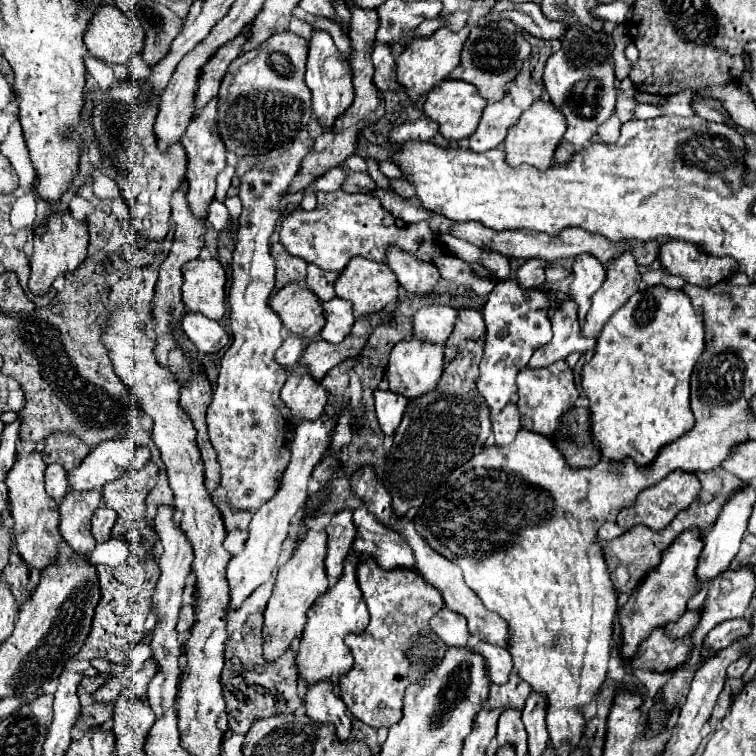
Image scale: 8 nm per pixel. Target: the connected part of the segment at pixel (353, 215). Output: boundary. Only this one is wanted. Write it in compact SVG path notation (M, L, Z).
M336 190L316 192L316 198L318 206L312 212L298 208L282 220L280 242L292 256L300 256L322 270L342 272L348 260L352 260L354 256L384 262L384 252L388 252L388 244L396 244L398 248L404 248L404 252L418 256L418 260L430 264L446 254L446 248L438 242L438 232L432 232L428 224L406 224L404 228L398 228L396 218L374 196Z

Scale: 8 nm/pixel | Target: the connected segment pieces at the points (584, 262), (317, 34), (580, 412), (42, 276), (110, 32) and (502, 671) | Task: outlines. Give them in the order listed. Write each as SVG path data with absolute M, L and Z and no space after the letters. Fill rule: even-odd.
M576 256L572 264L572 276L574 282L570 284L570 298L574 298L578 304L578 318L582 322L590 308L590 298L606 278L606 270L596 256Z
M312 28L310 52L306 64L306 84L312 90L312 108L322 124L332 126L336 116L340 116L354 100L354 84L352 84L352 68L346 56L334 46L332 36L326 30Z
M572 408L562 416L562 420L568 424L570 434L556 434L554 442L566 456L568 464L572 468L586 468L596 466L600 462L600 448L592 444L592 432L590 432L590 418L592 414L588 408Z
M70 212L66 214L54 214L50 216L50 222L44 230L38 230L34 234L34 254L30 260L30 282L28 288L34 296L44 296L52 288L54 280L60 274L72 274L86 258L86 248L88 248L88 228L86 224L78 224Z
M102 6L84 34L90 54L108 64L126 64L134 52L144 50L144 28L116 6Z
M478 642L474 646L476 652L480 652L486 658L488 664L488 678L494 684L506 684L510 672L512 672L512 656L504 646L488 644L488 642Z

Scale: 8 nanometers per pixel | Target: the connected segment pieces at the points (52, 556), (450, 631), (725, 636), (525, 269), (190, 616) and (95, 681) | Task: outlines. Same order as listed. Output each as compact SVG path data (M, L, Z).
M32 452L26 456L18 456L16 464L6 476L8 500L10 500L10 510L14 518L14 542L24 564L30 570L38 570L38 572L58 562L58 546L64 542L64 538L58 534L60 532L58 504L44 490L44 470L46 470L46 464L42 460L42 454Z
M442 608L432 620L430 620L432 632L446 644L446 646L466 646L470 632L466 628L464 616Z
M748 618L726 620L724 624L718 624L718 626L712 628L712 632L704 638L704 644L702 644L702 660L708 660L708 658L714 656L718 650L726 648L734 638L738 638L740 634L748 634L748 632L750 632L750 620L748 620Z
M530 258L526 260L518 270L516 270L516 278L520 282L522 288L538 288L546 282L544 278L544 266L546 262L540 258Z
M182 606L182 610L180 610L180 618L178 618L178 628L176 628L178 634L180 634L180 636L188 636L188 632L190 632L194 620L196 620L196 616L194 616L194 608L192 608L192 606Z
M99 673L98 676L95 677L84 677L82 678L82 682L78 684L78 696L82 696L82 694L92 694L92 692L96 692L100 686L102 686L110 674L102 674Z

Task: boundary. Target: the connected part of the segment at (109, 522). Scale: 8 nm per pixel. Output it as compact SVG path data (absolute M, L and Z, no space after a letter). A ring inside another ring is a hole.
M100 506L94 512L94 518L92 518L92 536L96 538L96 542L110 540L110 530L116 524L116 518L118 518L118 514L112 508L108 508L108 506Z

